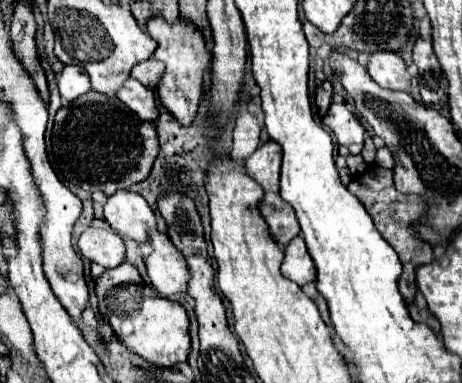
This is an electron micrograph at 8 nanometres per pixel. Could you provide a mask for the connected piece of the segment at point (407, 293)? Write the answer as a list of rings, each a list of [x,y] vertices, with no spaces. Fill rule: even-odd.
[[[369,166],[361,176],[355,178],[353,184],[349,184],[349,190],[363,202],[363,206],[367,208],[367,212],[371,214],[371,218],[375,222],[375,228],[399,254],[399,260],[403,264],[403,274],[397,280],[397,284],[399,284],[399,292],[403,294],[403,298],[411,302],[415,298],[415,290],[417,290],[415,270],[433,260],[433,248],[427,242],[421,242],[409,228],[409,222],[413,218],[421,218],[421,214],[425,212],[425,202],[421,202],[417,196],[405,196],[405,194],[397,192],[393,186],[393,170],[385,170],[379,166],[377,168]],[[353,184],[359,184],[359,186],[353,186]]]

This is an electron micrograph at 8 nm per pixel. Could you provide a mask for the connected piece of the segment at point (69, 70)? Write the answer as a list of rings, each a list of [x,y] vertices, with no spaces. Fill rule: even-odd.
[[[69,64],[63,68],[61,76],[59,76],[59,92],[65,100],[73,102],[75,98],[83,96],[85,92],[91,90],[91,84],[89,84],[89,74],[83,66],[77,66],[77,64]]]

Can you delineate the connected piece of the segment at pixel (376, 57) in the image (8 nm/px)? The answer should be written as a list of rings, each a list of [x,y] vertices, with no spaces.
[[[373,52],[367,60],[369,76],[383,88],[389,90],[409,90],[411,76],[403,58],[397,52]]]

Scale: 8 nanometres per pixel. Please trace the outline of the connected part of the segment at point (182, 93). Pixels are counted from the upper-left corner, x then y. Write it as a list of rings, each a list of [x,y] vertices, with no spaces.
[[[151,16],[147,20],[147,30],[153,40],[157,40],[155,58],[165,62],[165,74],[157,84],[157,96],[163,106],[183,124],[191,124],[197,114],[203,96],[203,76],[211,62],[211,54],[205,48],[205,40],[197,26],[189,20],[179,18],[177,22],[167,22],[163,16]]]

